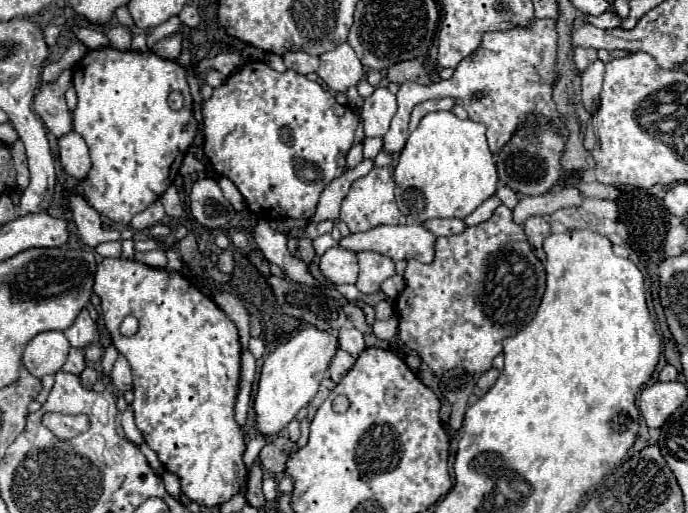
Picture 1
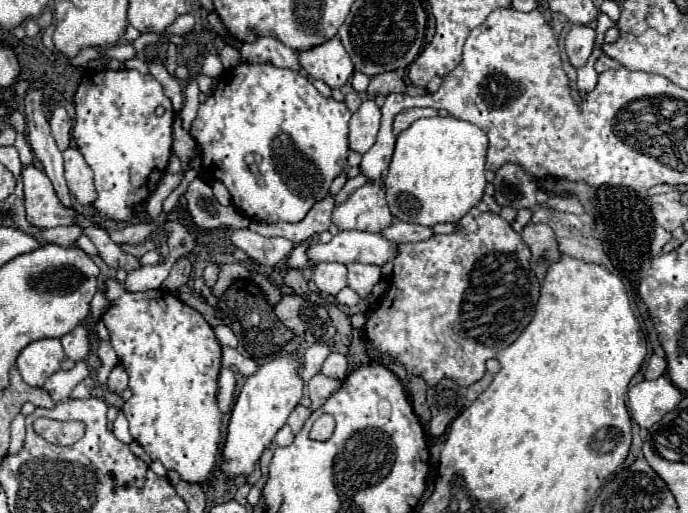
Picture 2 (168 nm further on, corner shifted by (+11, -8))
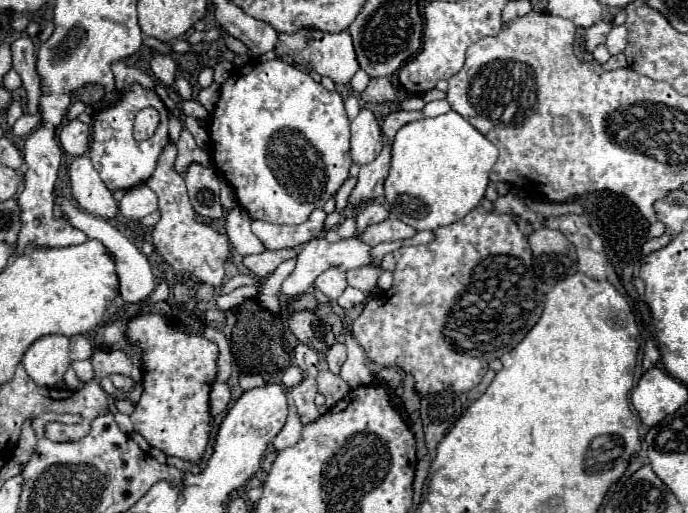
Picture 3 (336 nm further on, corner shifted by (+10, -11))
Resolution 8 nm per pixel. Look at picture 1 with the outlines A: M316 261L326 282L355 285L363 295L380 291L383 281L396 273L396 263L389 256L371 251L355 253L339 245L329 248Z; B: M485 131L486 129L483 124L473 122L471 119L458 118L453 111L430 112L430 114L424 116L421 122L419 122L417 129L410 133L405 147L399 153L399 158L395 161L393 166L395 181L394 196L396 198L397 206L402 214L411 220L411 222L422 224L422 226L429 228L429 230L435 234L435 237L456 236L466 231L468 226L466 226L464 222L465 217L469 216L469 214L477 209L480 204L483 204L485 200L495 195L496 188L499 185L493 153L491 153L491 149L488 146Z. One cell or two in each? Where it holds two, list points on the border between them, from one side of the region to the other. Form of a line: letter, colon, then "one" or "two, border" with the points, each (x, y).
A: two, border (356, 253), (358, 270), (355, 284)
B: two, border (463, 219), (461, 217), (434, 217), (422, 224)

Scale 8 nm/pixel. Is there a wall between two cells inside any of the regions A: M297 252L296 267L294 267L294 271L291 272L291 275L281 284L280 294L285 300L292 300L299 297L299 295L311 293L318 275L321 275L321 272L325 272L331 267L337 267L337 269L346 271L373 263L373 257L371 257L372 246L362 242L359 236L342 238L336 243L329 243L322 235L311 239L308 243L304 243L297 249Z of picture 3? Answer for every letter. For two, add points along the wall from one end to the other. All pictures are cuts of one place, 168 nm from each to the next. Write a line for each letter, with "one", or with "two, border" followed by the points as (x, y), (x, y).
A: one

